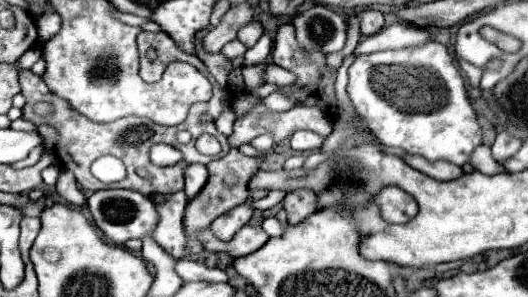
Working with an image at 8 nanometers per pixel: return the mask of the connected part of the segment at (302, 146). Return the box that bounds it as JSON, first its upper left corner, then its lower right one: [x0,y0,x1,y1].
[292,130,324,152]

